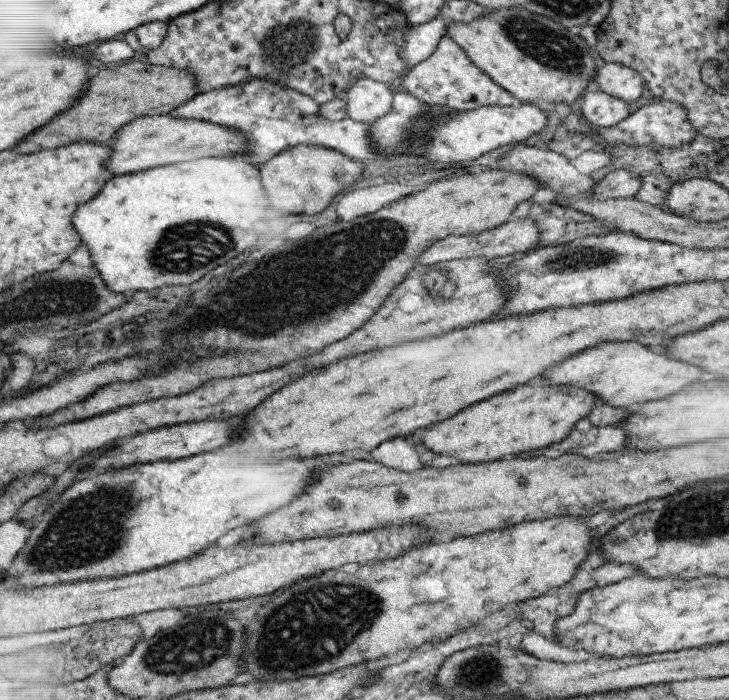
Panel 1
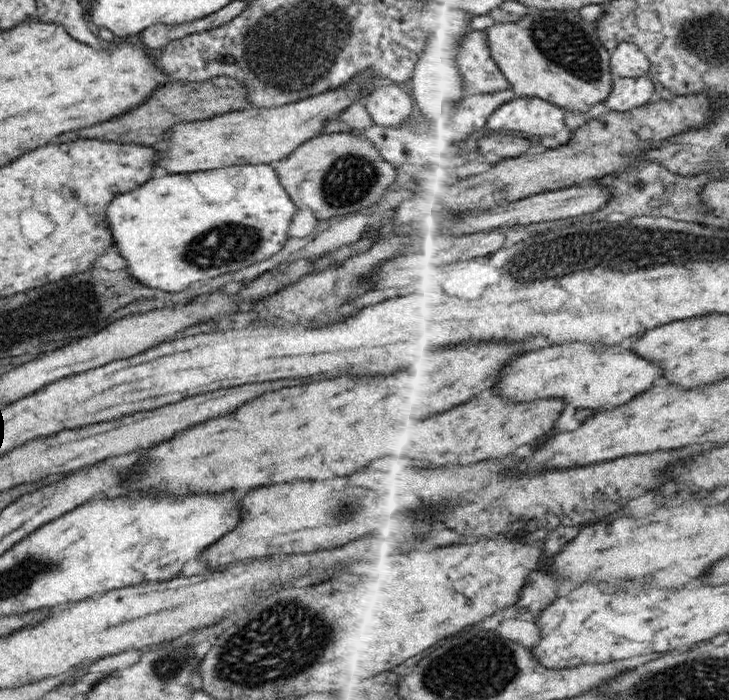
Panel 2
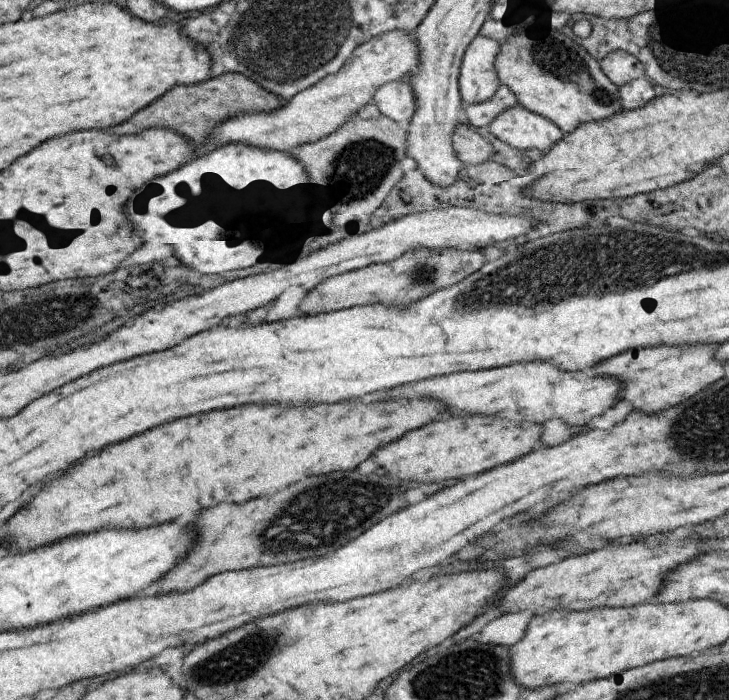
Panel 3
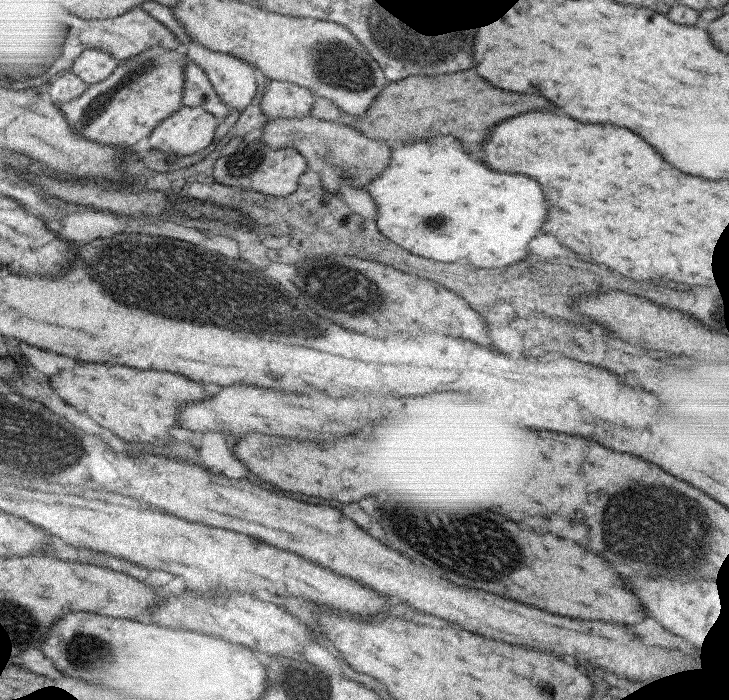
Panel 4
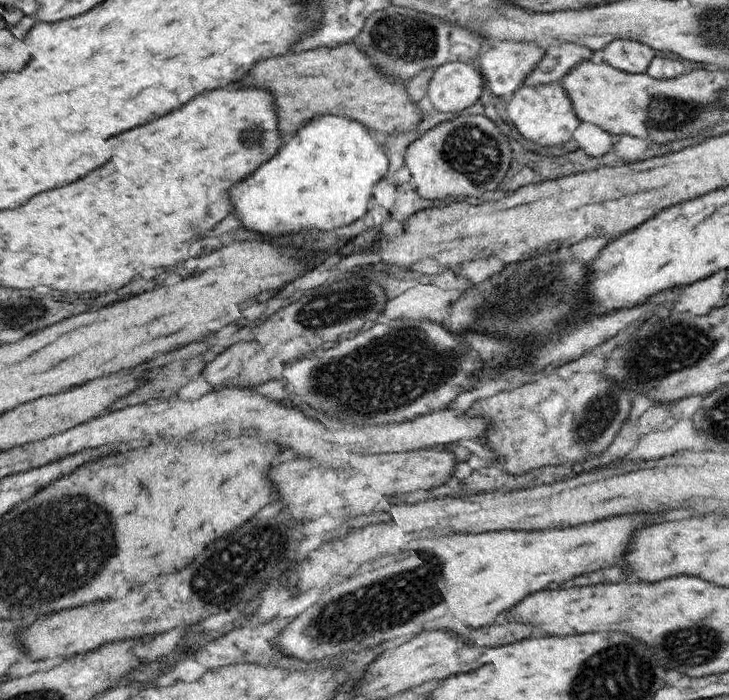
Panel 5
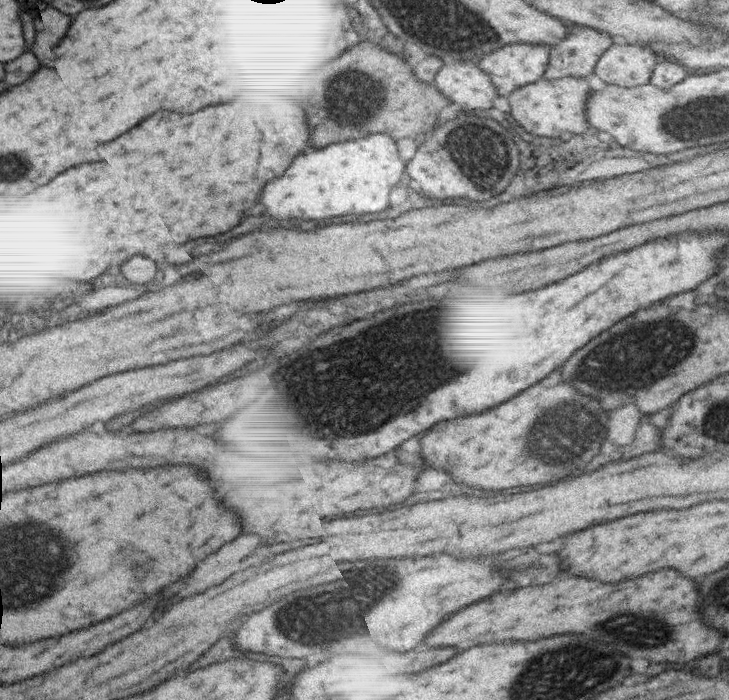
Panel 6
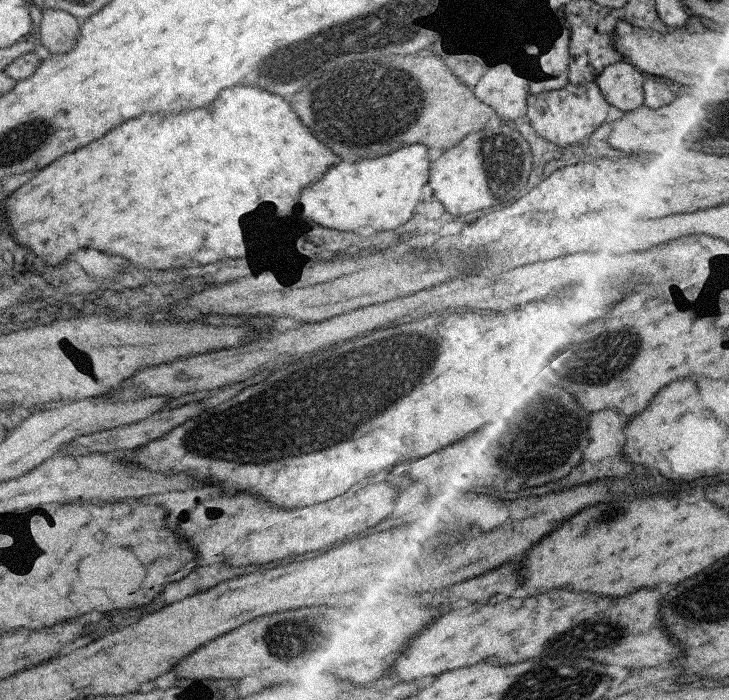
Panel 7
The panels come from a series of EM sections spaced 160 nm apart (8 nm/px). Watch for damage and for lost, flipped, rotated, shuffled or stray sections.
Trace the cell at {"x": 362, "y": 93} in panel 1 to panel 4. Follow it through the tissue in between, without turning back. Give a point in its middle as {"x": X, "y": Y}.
{"x": 280, "y": 100}

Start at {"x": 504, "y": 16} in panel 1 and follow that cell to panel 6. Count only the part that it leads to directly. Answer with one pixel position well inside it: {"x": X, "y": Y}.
{"x": 720, "y": 107}

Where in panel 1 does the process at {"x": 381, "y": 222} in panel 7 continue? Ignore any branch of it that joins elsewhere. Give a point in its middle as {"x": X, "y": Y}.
{"x": 168, "y": 225}

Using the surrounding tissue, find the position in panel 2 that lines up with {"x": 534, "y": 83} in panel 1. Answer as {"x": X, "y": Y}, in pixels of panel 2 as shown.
{"x": 535, "y": 76}

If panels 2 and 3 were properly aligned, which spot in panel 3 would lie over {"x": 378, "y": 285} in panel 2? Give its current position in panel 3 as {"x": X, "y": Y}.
{"x": 391, "y": 276}

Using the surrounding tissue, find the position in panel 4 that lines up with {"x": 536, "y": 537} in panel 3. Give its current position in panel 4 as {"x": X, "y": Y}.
{"x": 204, "y": 539}

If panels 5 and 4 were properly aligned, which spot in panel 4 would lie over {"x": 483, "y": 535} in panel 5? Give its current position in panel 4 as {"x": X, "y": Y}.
{"x": 247, "y": 542}

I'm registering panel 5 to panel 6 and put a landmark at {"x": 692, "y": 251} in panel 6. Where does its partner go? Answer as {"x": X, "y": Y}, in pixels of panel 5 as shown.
{"x": 694, "y": 251}

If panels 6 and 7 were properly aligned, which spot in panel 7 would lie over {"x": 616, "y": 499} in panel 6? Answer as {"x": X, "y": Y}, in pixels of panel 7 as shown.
{"x": 623, "y": 494}

